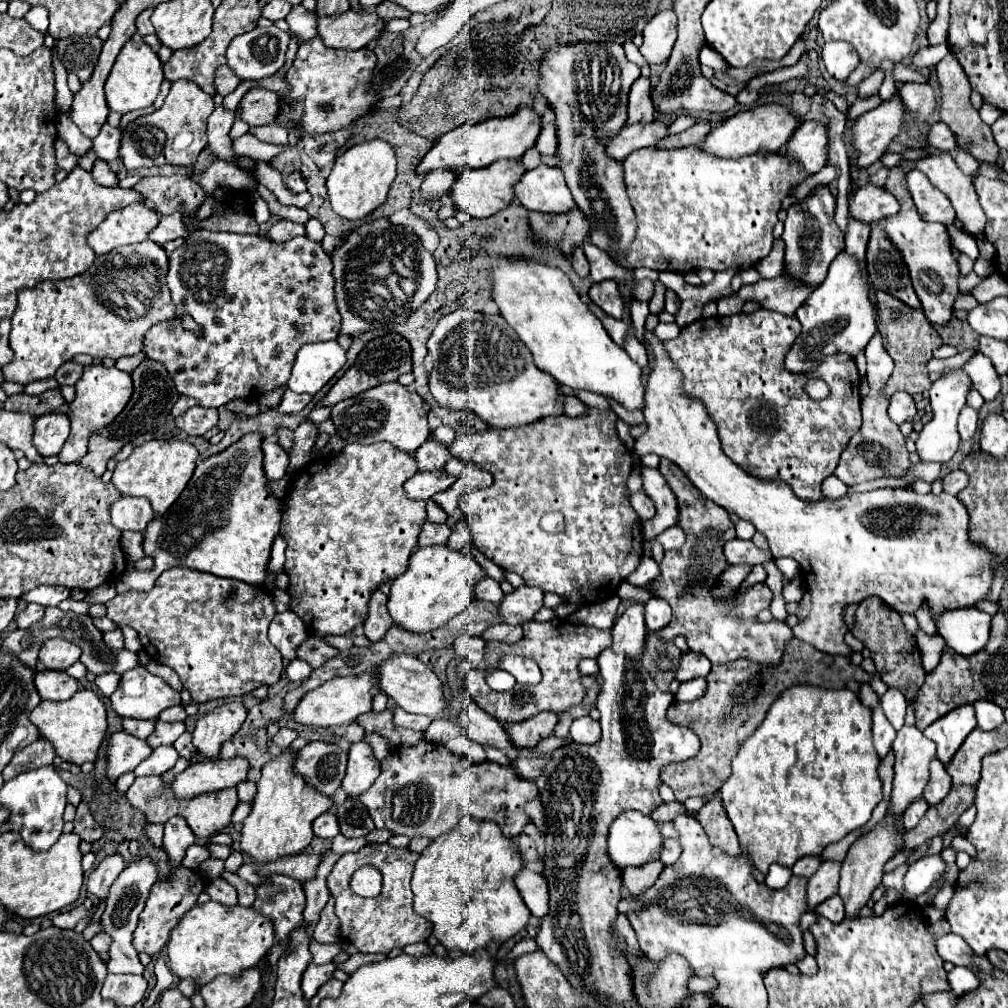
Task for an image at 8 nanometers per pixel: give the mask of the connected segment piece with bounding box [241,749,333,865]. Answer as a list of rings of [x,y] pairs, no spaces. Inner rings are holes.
[[[287,749],[279,759],[269,761],[261,769],[261,779],[257,781],[257,795],[253,799],[253,811],[243,821],[241,831],[241,849],[253,859],[253,863],[263,865],[291,855],[299,855],[315,837],[311,831],[311,823],[333,805],[331,797],[319,795],[303,781],[303,777],[291,771],[293,757],[295,751]]]

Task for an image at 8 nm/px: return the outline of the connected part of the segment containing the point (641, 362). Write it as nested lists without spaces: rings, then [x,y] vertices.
[[[634,335],[627,336],[624,349],[630,358],[641,368],[644,368],[648,365],[648,357],[645,346]]]

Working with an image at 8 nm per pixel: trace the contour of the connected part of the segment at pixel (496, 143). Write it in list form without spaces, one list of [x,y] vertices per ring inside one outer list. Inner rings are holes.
[[[521,107],[519,113],[511,115],[509,119],[487,119],[483,123],[473,123],[473,125],[467,123],[445,133],[439,141],[435,141],[431,151],[421,159],[415,173],[423,175],[435,169],[451,169],[457,173],[463,169],[489,167],[499,159],[517,161],[529,147],[535,145],[539,133],[541,133],[541,119],[529,107]]]

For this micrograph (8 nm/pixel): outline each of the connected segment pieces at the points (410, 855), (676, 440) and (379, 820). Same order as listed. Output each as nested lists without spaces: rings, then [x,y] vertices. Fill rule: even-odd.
[[[383,843],[383,845],[365,845],[361,851],[345,853],[333,865],[333,871],[327,878],[327,885],[337,899],[335,915],[341,921],[341,937],[353,943],[361,953],[387,955],[395,947],[403,949],[405,945],[427,941],[427,931],[431,935],[431,923],[427,923],[423,917],[415,915],[413,911],[413,897],[409,889],[409,881],[411,881],[413,865],[417,857],[419,855],[409,849],[395,849]],[[363,865],[373,865],[383,875],[383,889],[373,899],[363,899],[349,891],[349,882],[353,873]]]
[[[647,333],[645,339],[651,343],[655,353],[655,367],[649,375],[645,391],[643,415],[649,425],[647,433],[635,439],[635,455],[641,459],[647,453],[657,453],[667,457],[681,467],[681,471],[691,479],[691,483],[713,503],[737,513],[741,519],[747,519],[763,533],[769,541],[769,549],[775,557],[793,557],[805,575],[807,593],[811,595],[809,615],[793,627],[793,635],[805,643],[811,643],[823,653],[849,655],[851,649],[845,645],[844,636],[848,628],[843,622],[843,607],[849,603],[861,603],[869,595],[881,595],[881,599],[891,605],[897,613],[911,613],[921,605],[929,607],[931,619],[935,621],[943,611],[953,611],[961,607],[975,607],[979,601],[985,601],[995,577],[993,559],[995,555],[983,545],[969,539],[969,517],[965,505],[949,495],[919,495],[913,489],[877,489],[869,493],[847,493],[837,501],[821,499],[819,503],[803,503],[785,483],[769,483],[751,479],[743,469],[739,469],[721,449],[715,423],[707,415],[701,401],[687,399],[681,393],[681,373],[673,367],[667,357],[663,343]]]
[[[419,743],[415,747],[397,747],[393,749],[383,761],[381,761],[381,775],[375,779],[375,783],[359,795],[359,801],[367,807],[373,823],[377,829],[389,829],[395,835],[403,835],[405,829],[409,829],[409,837],[427,837],[437,839],[443,833],[449,833],[459,825],[459,821],[465,815],[473,815],[481,821],[493,821],[501,827],[503,835],[507,839],[513,839],[521,835],[527,823],[531,823],[531,817],[525,811],[525,803],[535,799],[539,795],[533,781],[519,779],[511,767],[501,767],[491,761],[483,763],[471,763],[467,757],[449,753],[443,745],[437,743]]]

